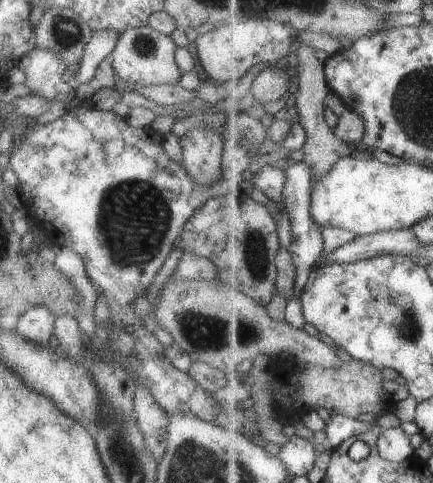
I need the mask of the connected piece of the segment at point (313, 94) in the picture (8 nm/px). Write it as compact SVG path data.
M299 42L300 46L297 50L299 56L299 79L298 85L299 93L297 94L297 108L301 122L308 130L308 141L302 148L305 158L304 164L309 164L314 171L314 184L320 178L327 176L335 164L343 157L349 156L353 150L353 146L349 146L347 141L344 141L337 136L334 131L335 128L329 124L326 110L328 107L325 105L325 100L329 96L329 92L333 90L330 88L328 76L326 75L326 61L321 61L317 58L317 49L305 46Z

